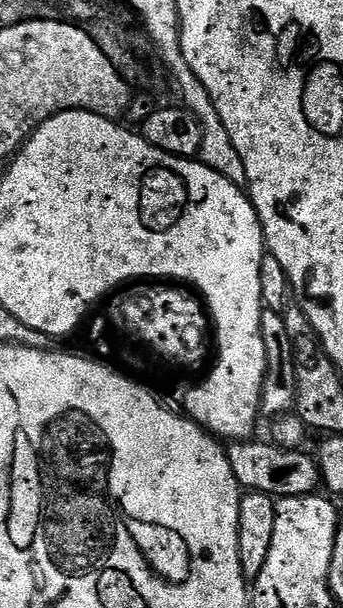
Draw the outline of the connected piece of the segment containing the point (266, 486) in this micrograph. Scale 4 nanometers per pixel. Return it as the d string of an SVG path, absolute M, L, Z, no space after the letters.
M258 438L233 441L226 448L226 457L236 474L238 487L246 492L263 492L275 498L313 496L320 488L318 461L306 450L281 448L277 442L261 444Z

